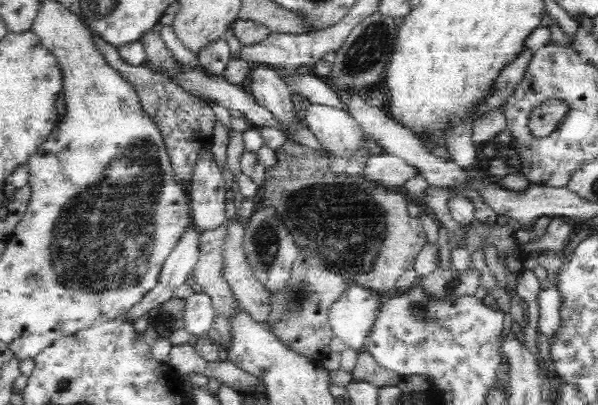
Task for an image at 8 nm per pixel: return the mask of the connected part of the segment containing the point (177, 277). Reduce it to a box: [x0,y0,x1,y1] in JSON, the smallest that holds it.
[123,224,201,324]

